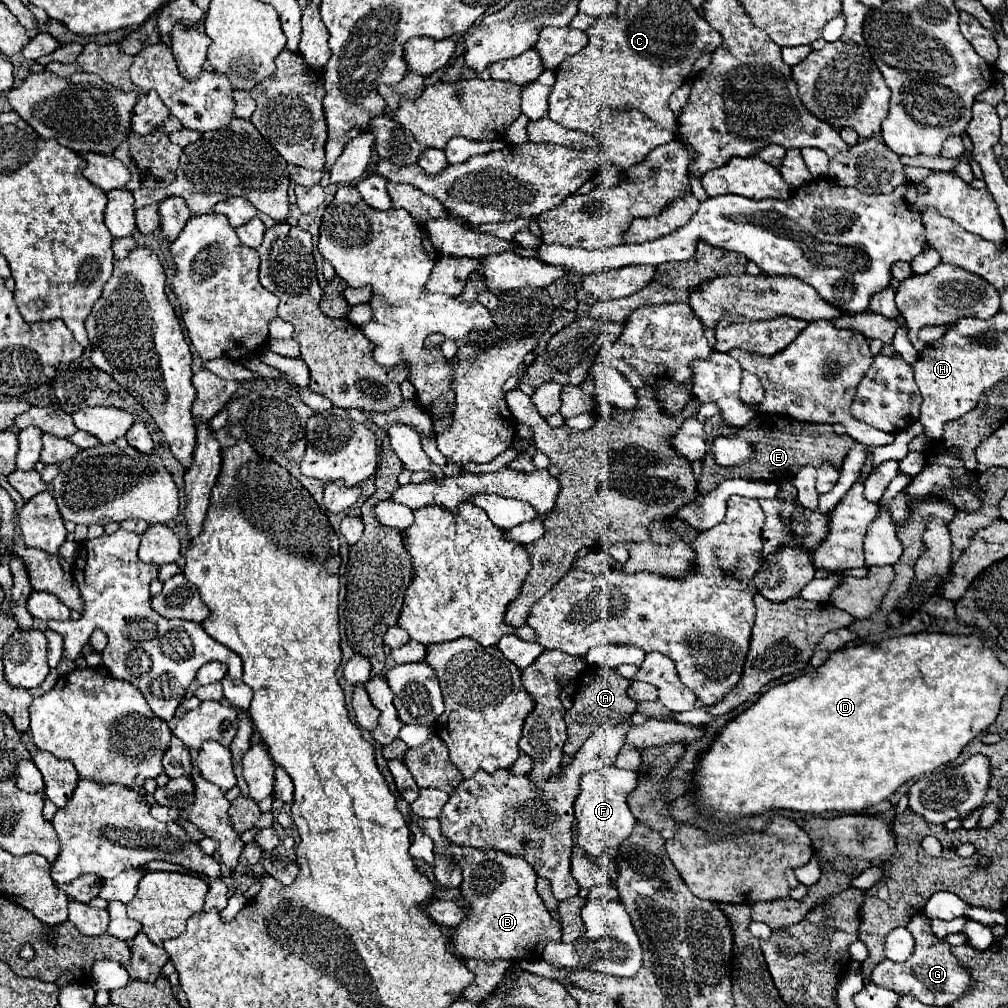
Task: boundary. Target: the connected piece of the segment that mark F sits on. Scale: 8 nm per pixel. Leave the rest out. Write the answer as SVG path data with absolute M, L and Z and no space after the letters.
M607 765L603 769L585 773L581 777L581 793L575 799L575 817L577 817L577 843L579 847L593 857L615 857L617 847L623 839L633 833L635 817L627 807L629 793L637 787L637 773Z

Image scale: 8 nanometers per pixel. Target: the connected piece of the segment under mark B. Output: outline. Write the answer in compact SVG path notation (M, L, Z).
M409 809L411 821L435 843L437 857L449 857L461 867L463 883L461 895L469 905L469 917L461 921L461 925L451 927L451 939L455 945L455 953L461 957L473 957L481 961L495 959L541 959L543 947L549 941L561 941L561 925L549 915L541 897L535 891L533 867L517 855L501 853L497 849L473 849L453 845L441 833L439 819L421 819Z

